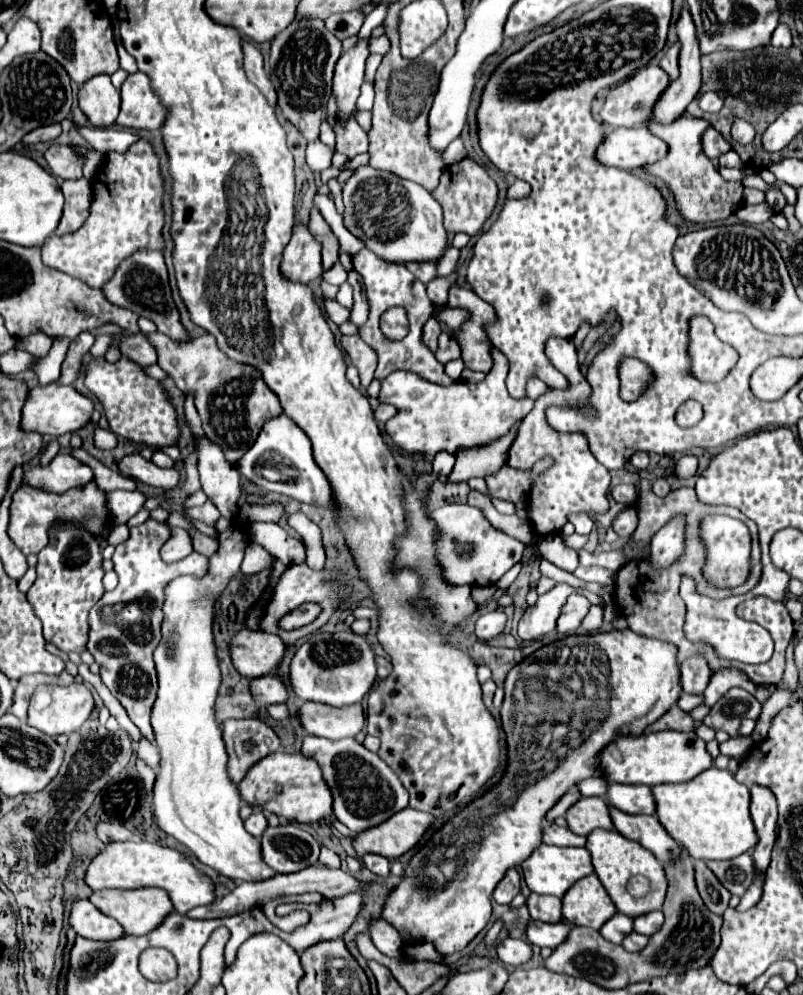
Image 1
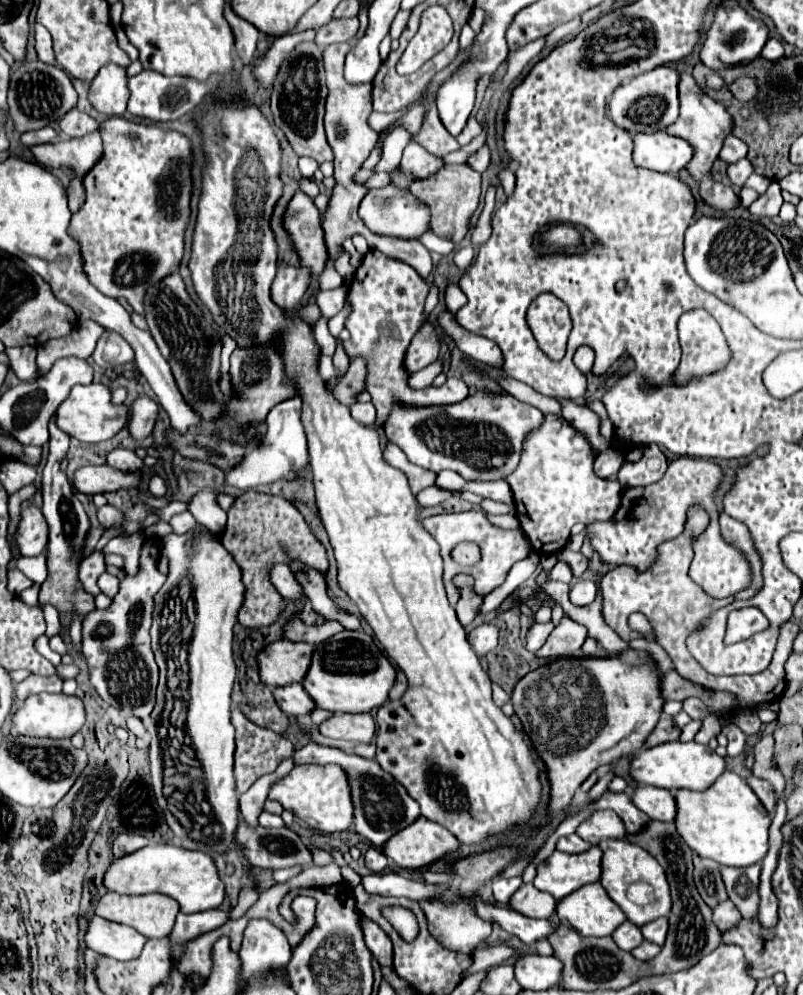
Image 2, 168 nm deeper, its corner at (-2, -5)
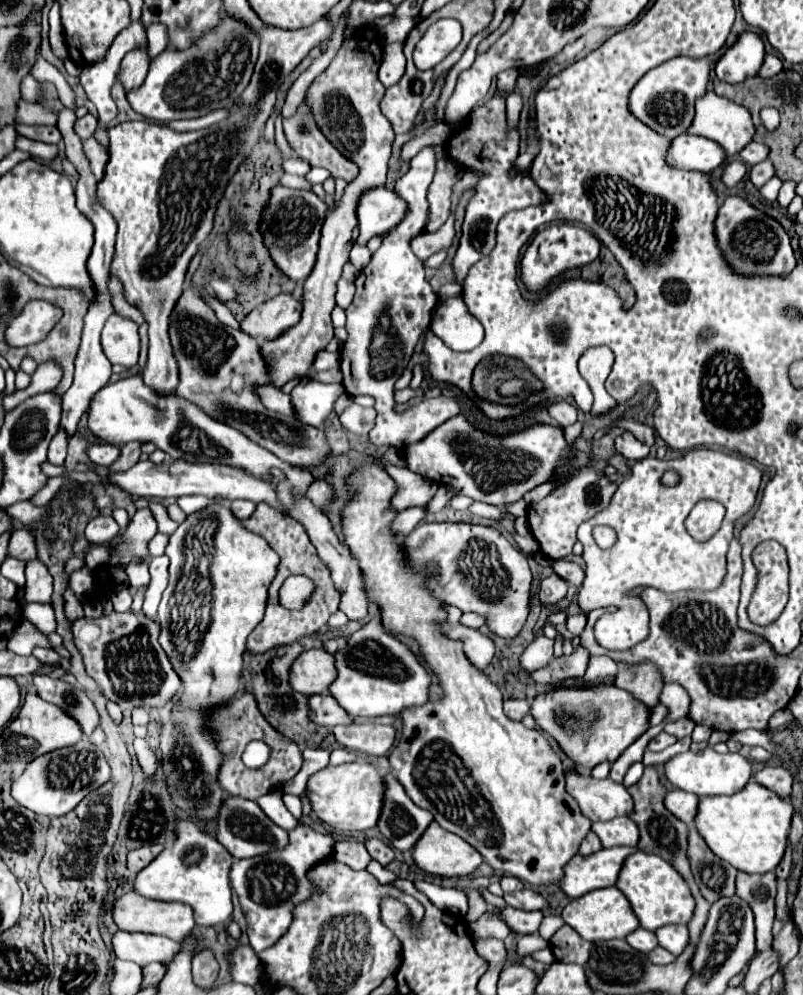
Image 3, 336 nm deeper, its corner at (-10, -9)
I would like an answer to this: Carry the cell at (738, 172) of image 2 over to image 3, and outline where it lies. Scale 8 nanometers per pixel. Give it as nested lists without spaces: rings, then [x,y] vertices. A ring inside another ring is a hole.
[[[766,159],[752,167],[750,181],[755,187],[760,188],[774,175],[774,168],[769,159]]]

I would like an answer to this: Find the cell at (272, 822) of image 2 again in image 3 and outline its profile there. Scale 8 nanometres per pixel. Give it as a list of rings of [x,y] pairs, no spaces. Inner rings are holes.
[[[274,789],[274,791],[270,791],[270,793],[266,793],[266,795],[262,795],[256,803],[262,807],[262,811],[278,825],[278,827],[282,827],[282,829],[286,829],[286,831],[290,831],[290,829],[294,829],[296,825],[298,825],[298,821],[292,817],[292,813],[286,809],[286,805],[282,803],[282,791],[280,789]]]

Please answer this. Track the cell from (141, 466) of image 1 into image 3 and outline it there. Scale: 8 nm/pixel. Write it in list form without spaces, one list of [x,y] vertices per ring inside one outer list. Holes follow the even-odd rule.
[[[94,443],[94,445],[88,445],[86,455],[94,465],[108,467],[118,459],[120,449],[116,445],[110,445],[110,443]]]

